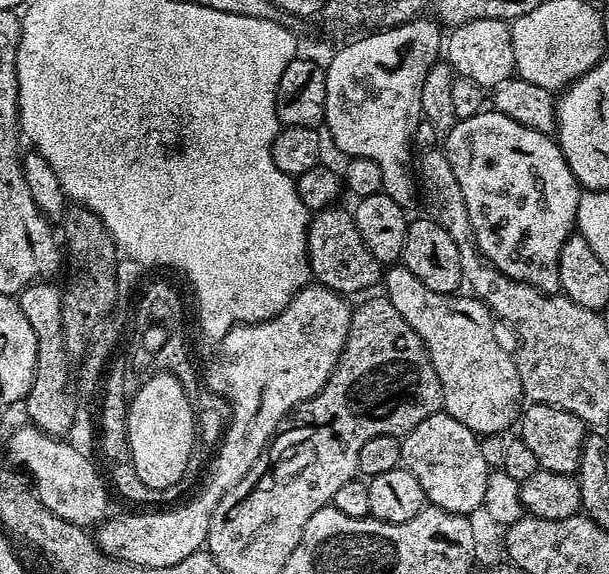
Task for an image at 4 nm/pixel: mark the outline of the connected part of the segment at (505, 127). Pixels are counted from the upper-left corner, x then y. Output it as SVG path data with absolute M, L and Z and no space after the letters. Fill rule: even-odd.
M486 109L480 111L475 117L458 119L457 124L448 131L444 139L443 150L445 156L451 161L451 169L455 169L455 181L459 181L459 189L463 189L463 201L467 201L467 213L473 226L473 237L478 251L507 277L511 277L519 283L525 283L528 287L534 287L543 295L558 294L561 291L561 253L565 250L565 242L568 241L570 235L574 234L577 210L583 191L577 182L577 178L571 173L571 169L557 145L556 138L550 137L544 131L531 129L503 113Z

